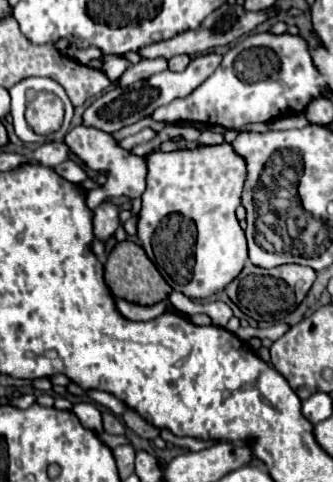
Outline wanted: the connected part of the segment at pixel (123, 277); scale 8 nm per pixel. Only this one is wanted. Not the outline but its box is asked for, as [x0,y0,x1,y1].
[105,241,171,307]

